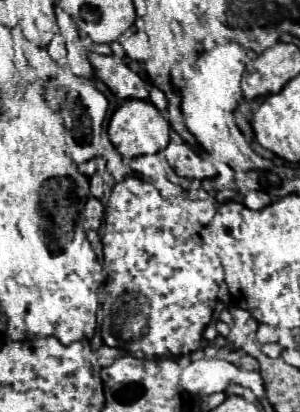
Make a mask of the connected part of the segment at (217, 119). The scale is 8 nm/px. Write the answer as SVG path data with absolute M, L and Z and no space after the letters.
M222 44L212 50L204 50L192 68L192 78L184 78L182 86L182 112L186 130L192 134L194 142L218 162L232 166L234 170L252 168L272 168L272 162L250 150L246 136L238 130L234 122L234 110L244 100L242 82L246 74L246 50L242 44Z

